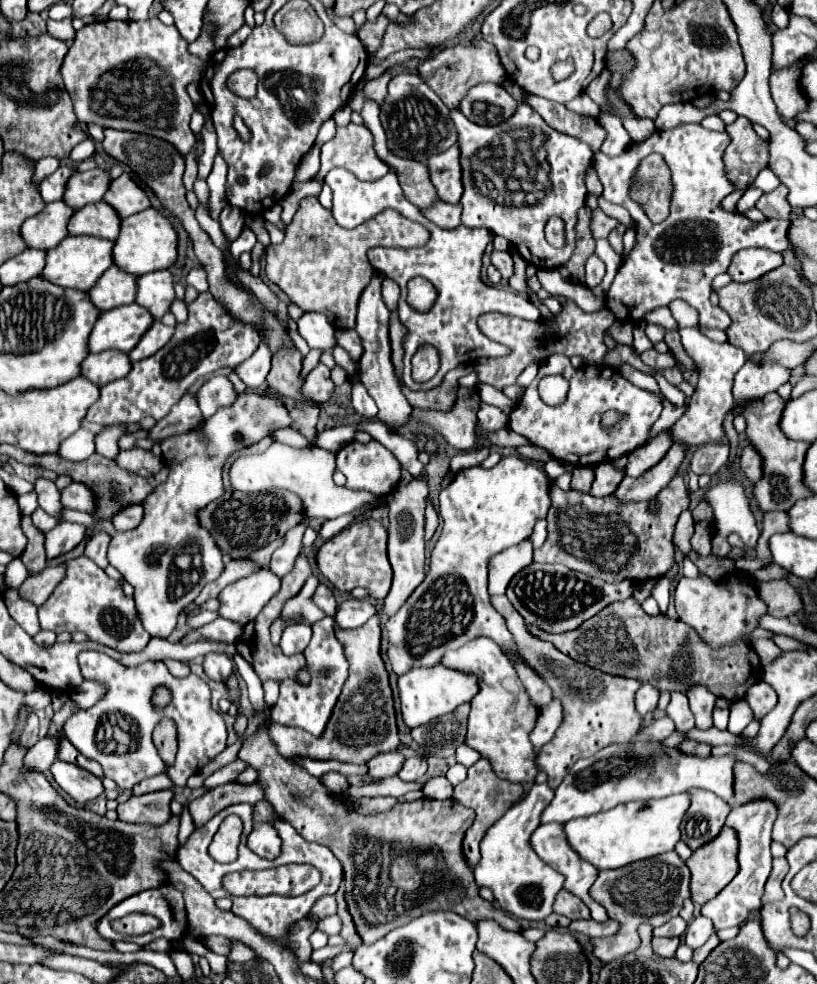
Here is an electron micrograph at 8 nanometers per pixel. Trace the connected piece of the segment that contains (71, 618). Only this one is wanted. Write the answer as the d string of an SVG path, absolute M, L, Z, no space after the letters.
M86 556L66 562L66 578L60 582L60 586L56 586L46 604L38 608L38 618L42 630L52 630L56 634L84 632L90 640L118 652L142 650L150 640L136 616L134 600L122 592L116 580L108 578L106 572Z

